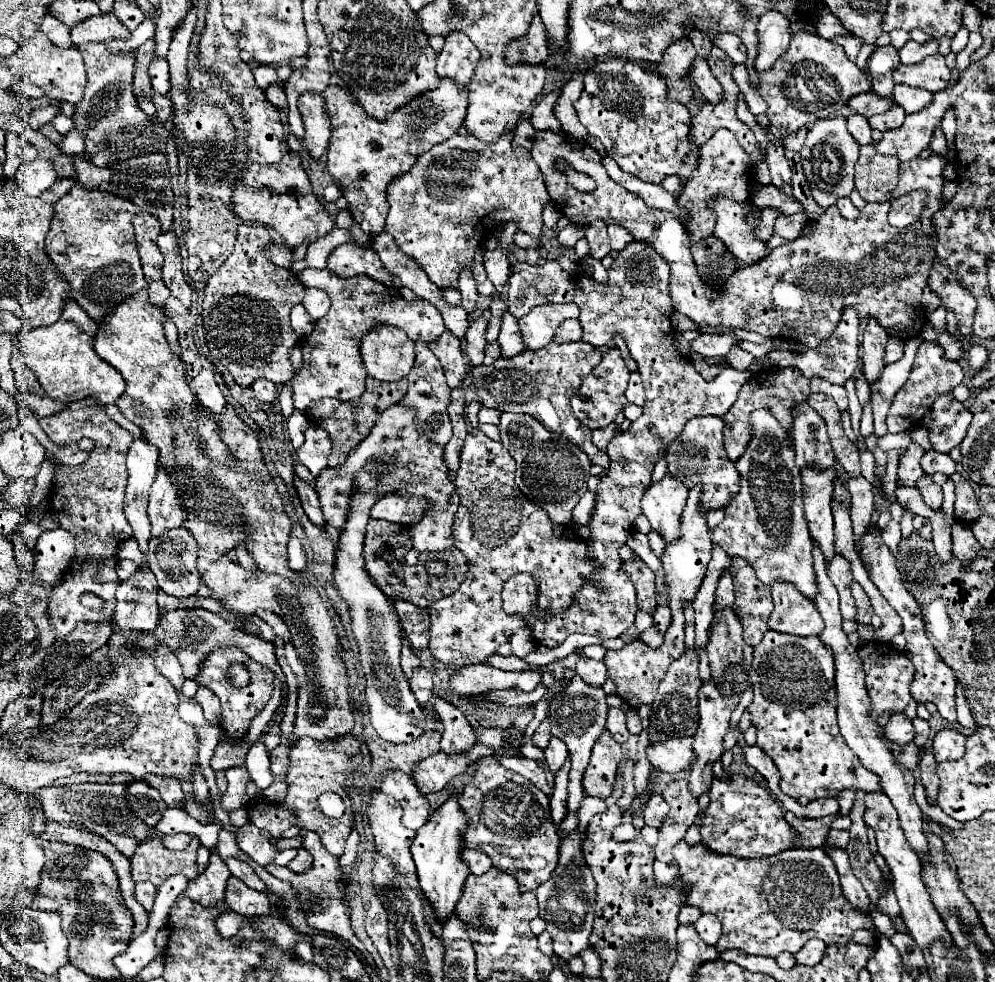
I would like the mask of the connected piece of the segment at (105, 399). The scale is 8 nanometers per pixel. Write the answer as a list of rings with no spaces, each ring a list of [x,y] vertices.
[[[67,300],[61,320],[55,324],[35,328],[29,332],[19,332],[19,350],[29,368],[35,372],[41,388],[59,402],[73,402],[83,398],[95,398],[101,404],[113,404],[125,390],[123,376],[105,360],[101,360],[93,350],[93,338],[97,332],[97,322],[83,312],[75,300]]]

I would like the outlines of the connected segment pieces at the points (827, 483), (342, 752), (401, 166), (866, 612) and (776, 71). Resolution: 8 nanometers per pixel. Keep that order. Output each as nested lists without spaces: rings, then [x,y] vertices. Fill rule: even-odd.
[[[801,468],[803,476],[803,502],[805,502],[805,518],[809,522],[811,538],[815,538],[827,558],[833,560],[833,514],[831,514],[831,492],[833,482],[837,478],[837,470],[823,468],[823,472],[815,472],[815,468]]]
[[[347,734],[347,736],[339,736],[339,738],[331,738],[331,740],[325,740],[325,742],[319,742],[319,740],[311,740],[311,738],[301,738],[290,749],[290,762],[289,772],[287,772],[287,796],[281,804],[271,804],[271,802],[265,802],[265,800],[257,800],[249,806],[249,822],[259,826],[259,828],[265,828],[269,832],[273,832],[275,838],[281,838],[281,834],[291,828],[291,826],[297,826],[303,828],[303,830],[315,830],[321,840],[323,840],[323,846],[329,850],[331,854],[336,857],[341,856],[341,866],[351,866],[357,858],[357,848],[359,848],[359,832],[353,830],[353,822],[355,822],[355,816],[353,816],[353,808],[351,808],[351,798],[349,798],[349,792],[345,788],[345,780],[361,766],[361,762],[355,762],[355,760],[349,760],[351,754],[361,754],[359,750],[359,742],[353,734]],[[323,792],[337,792],[345,802],[347,802],[347,810],[341,818],[333,820],[333,818],[327,818],[319,806],[317,806],[317,798],[319,794]]]
[[[441,78],[435,90],[415,96],[411,104],[397,108],[387,120],[371,120],[371,116],[359,108],[355,92],[345,84],[329,86],[323,96],[333,124],[327,150],[327,170],[337,180],[341,194],[347,198],[347,208],[359,228],[363,228],[363,232],[383,232],[389,212],[385,200],[387,184],[403,172],[409,172],[423,152],[457,134],[465,120],[469,88],[459,88],[453,80]]]
[[[851,584],[851,592],[853,592],[853,598],[857,602],[857,622],[863,622],[863,624],[871,624],[871,616],[873,616],[873,608],[871,608],[871,602],[867,598],[867,594],[863,592],[863,588],[859,588],[859,584]]]
[[[807,30],[795,32],[783,58],[780,57],[771,70],[759,74],[758,78],[759,94],[769,104],[767,116],[771,122],[771,132],[779,140],[797,134],[797,130],[805,124],[821,120],[823,116],[833,116],[837,110],[847,106],[851,96],[871,92],[871,84],[867,82],[863,70],[847,58],[839,44]]]

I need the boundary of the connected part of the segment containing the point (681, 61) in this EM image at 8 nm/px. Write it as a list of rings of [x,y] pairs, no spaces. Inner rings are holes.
[[[687,38],[677,40],[675,44],[671,44],[671,48],[667,48],[667,52],[663,52],[663,60],[661,64],[651,64],[645,62],[645,72],[655,72],[657,76],[663,76],[663,80],[667,82],[667,98],[681,102],[689,108],[699,106],[699,100],[695,98],[695,88],[691,84],[691,80],[687,78],[687,72],[691,72],[691,64],[695,62],[697,52],[691,46],[691,42]]]

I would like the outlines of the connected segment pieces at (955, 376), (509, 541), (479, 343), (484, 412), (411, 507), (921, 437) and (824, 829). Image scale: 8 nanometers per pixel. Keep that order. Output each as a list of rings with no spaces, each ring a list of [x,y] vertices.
[[[921,342],[911,368],[911,376],[905,382],[905,386],[895,394],[889,414],[909,418],[909,420],[921,420],[931,410],[935,398],[943,392],[951,392],[957,384],[963,382],[963,376],[965,372],[961,364],[957,360],[949,360],[937,342]]]
[[[471,428],[465,438],[465,446],[461,450],[461,468],[455,476],[455,490],[459,492],[461,504],[453,520],[455,548],[459,548],[467,558],[469,572],[461,582],[459,590],[455,590],[447,598],[437,600],[429,608],[429,614],[431,614],[429,650],[437,660],[453,668],[485,662],[491,654],[497,652],[497,646],[511,640],[511,634],[515,630],[529,628],[531,620],[527,616],[511,616],[503,612],[501,590],[511,576],[527,572],[537,580],[539,590],[537,590],[537,602],[533,604],[531,616],[545,620],[547,616],[563,614],[573,602],[575,592],[583,588],[583,584],[587,584],[591,574],[597,572],[597,560],[587,556],[585,540],[581,538],[577,540],[569,526],[561,528],[559,524],[553,524],[543,508],[539,508],[537,504],[527,500],[523,492],[519,492],[513,480],[513,474],[515,474],[515,460],[511,458],[511,454],[499,442],[483,436],[477,428]]]
[[[479,316],[469,326],[467,336],[465,336],[465,354],[469,356],[471,364],[475,364],[475,366],[479,366],[483,362],[483,350],[487,346],[487,342],[485,342],[485,330],[487,330],[487,320]]]
[[[481,406],[481,410],[479,410],[479,424],[497,424],[499,422],[499,414],[501,414],[499,410]]]
[[[383,496],[371,508],[371,518],[385,518],[397,524],[415,524],[421,520],[427,500],[413,496]]]
[[[917,428],[911,432],[911,439],[915,443],[919,444],[925,452],[933,450],[933,447],[929,441],[928,430],[926,428]]]
[[[785,812],[785,820],[793,826],[793,830],[799,834],[801,838],[801,846],[803,848],[817,848],[823,846],[829,832],[831,832],[831,824],[835,818],[839,818],[841,814],[831,816],[831,820],[801,820],[797,816],[791,816],[789,812]]]

